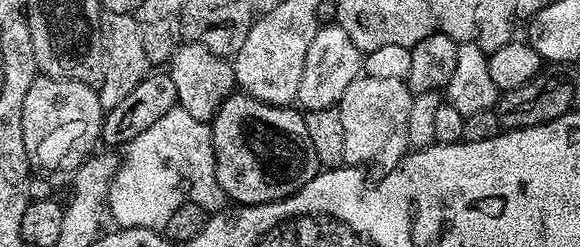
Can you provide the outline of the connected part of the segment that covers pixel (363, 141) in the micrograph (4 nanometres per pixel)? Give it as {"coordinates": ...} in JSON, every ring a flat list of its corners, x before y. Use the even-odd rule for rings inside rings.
{"coordinates":[[361,74,342,93,338,104,346,144,345,164,363,168,364,163,379,169,391,169,408,154,408,124,413,94,403,79,386,79]]}

